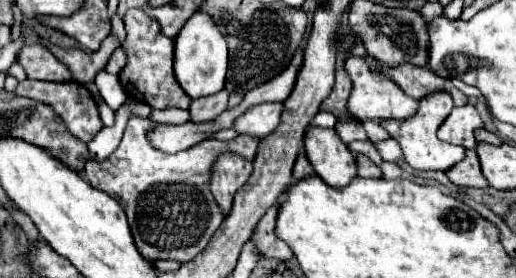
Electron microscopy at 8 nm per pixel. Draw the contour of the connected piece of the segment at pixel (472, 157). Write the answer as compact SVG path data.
M466 150L466 156L454 164L454 168L446 170L446 176L452 180L456 186L474 186L474 188L486 188L488 182L482 176L480 162L474 150Z

